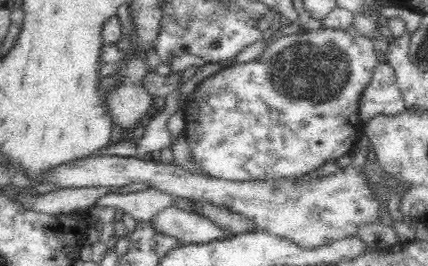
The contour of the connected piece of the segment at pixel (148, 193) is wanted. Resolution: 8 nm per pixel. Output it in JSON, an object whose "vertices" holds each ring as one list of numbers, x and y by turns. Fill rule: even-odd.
{"vertices":[[150,187,142,192,104,194,94,205,96,207,119,208,136,221,150,221,164,208,174,206,174,200,171,195]]}

